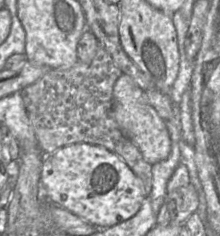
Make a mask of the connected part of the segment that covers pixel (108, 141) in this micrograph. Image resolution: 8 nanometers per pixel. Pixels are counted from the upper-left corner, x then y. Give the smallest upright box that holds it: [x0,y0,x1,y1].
[20,48,152,196]

